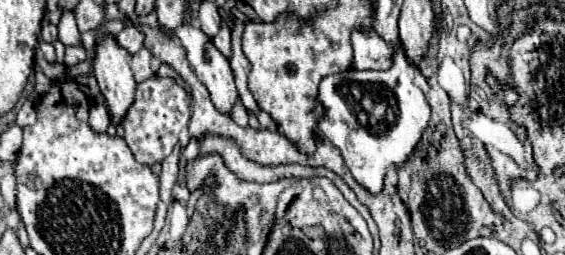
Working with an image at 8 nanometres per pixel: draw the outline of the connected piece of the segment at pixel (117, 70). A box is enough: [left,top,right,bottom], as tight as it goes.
[94,37,136,127]

